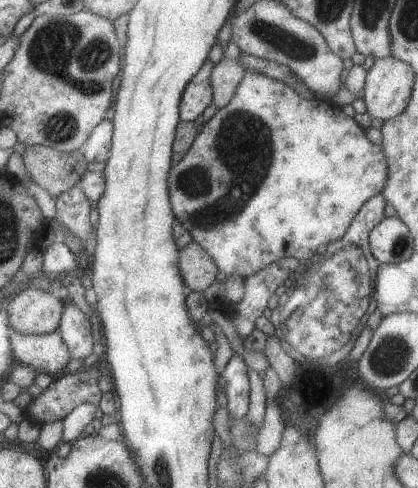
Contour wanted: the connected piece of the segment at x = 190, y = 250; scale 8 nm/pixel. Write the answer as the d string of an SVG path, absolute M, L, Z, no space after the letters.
M194 240L179 250L178 266L188 290L202 293L219 271L214 259Z

